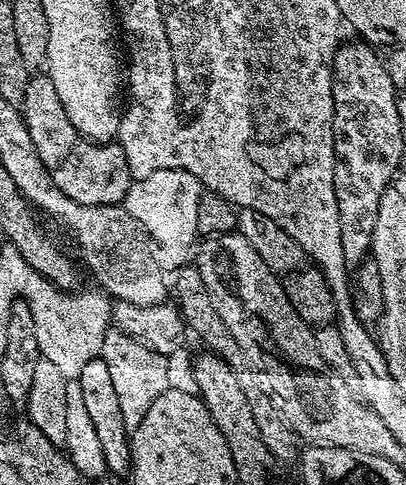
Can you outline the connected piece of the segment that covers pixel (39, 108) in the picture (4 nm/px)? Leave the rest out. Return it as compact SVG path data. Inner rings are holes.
M47 75L30 76L27 91L19 103L21 118L31 131L31 143L39 151L39 159L47 169L55 187L75 199L80 205L121 205L135 178L129 174L127 157L116 143L98 143L88 141L67 119L63 103L55 92L55 83Z

